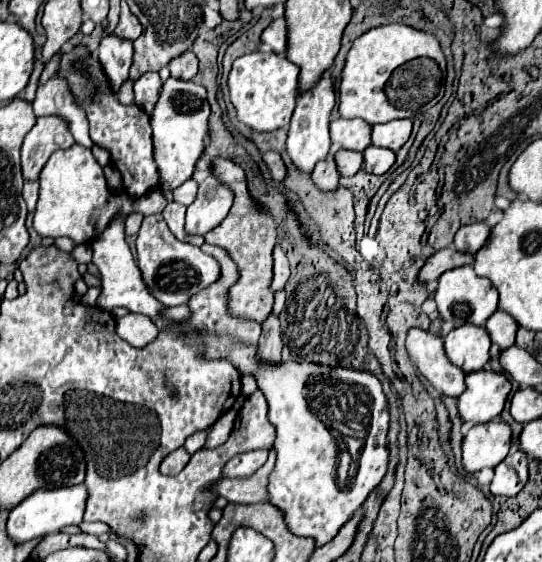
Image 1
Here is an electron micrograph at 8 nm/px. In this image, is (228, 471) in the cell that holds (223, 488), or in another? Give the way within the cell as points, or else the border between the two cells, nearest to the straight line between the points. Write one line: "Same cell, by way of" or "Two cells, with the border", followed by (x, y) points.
Two cells, with the border (221, 478), (240, 480), (252, 477), (266, 463), (269, 457), (269, 450)

